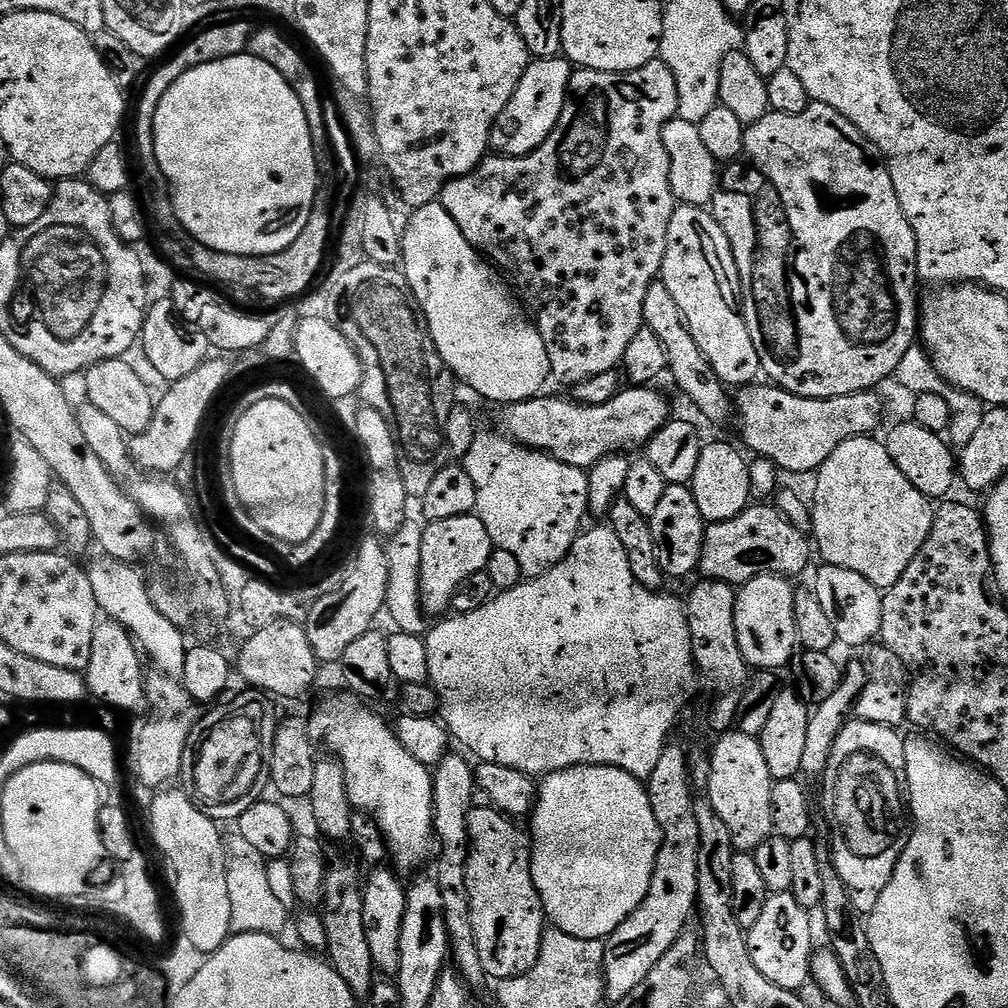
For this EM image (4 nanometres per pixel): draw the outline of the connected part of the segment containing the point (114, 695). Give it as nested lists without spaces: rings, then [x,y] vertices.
[[[106,618],[99,621],[91,642],[90,662],[84,671],[89,693],[106,705],[120,710],[145,711],[144,670],[140,668],[140,660],[139,649],[128,629],[116,620]]]

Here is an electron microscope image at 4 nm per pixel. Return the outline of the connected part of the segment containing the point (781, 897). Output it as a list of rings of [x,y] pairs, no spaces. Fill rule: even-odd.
[[[774,892],[769,895],[758,922],[754,922],[754,926],[747,929],[750,959],[754,961],[754,966],[758,966],[758,971],[770,978],[774,986],[782,986],[794,993],[799,993],[809,983],[812,974],[814,943],[812,944],[812,920],[808,916],[811,916],[809,909],[798,906],[798,898],[794,898],[791,892]]]

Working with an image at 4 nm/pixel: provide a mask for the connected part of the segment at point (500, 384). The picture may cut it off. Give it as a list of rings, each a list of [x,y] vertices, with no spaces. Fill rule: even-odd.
[[[438,202],[427,204],[421,208],[413,208],[410,215],[412,217],[409,218],[408,225],[403,225],[400,241],[402,271],[404,277],[410,282],[410,290],[418,298],[419,311],[424,317],[424,323],[428,325],[428,332],[432,336],[434,346],[438,350],[438,354],[442,354],[442,358],[452,371],[453,377],[459,383],[461,380],[466,387],[473,388],[482,399],[493,400],[494,403],[500,404],[499,406],[517,404],[523,400],[533,400],[534,397],[541,395],[545,391],[544,383],[552,376],[550,358],[546,354],[546,342],[542,342],[542,334],[537,330],[531,315],[518,299],[517,293],[510,287],[509,281],[491,263],[486,262],[485,257],[481,256],[474,246],[470,246],[470,242],[466,242],[466,234],[462,234],[462,230],[458,230],[458,222],[454,222],[454,218],[450,218],[448,211]]]

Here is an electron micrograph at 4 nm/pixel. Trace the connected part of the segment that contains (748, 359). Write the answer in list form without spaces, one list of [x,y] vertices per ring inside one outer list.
[[[685,204],[673,212],[659,279],[664,281],[666,290],[670,290],[674,302],[678,302],[678,310],[682,310],[690,334],[694,334],[698,350],[706,354],[706,362],[710,362],[720,381],[732,390],[751,385],[762,372],[758,350],[741,309],[728,301],[720,285],[739,285],[740,271],[730,242],[711,211]]]

